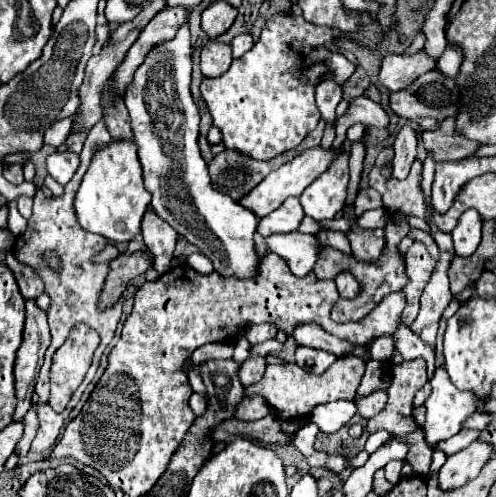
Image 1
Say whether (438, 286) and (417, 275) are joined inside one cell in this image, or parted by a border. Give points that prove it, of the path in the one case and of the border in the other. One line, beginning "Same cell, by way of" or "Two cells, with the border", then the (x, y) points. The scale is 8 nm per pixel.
Two cells, with the border (409, 325), (412, 325), (412, 322), (418, 317), (422, 292), (430, 281), (437, 261)

